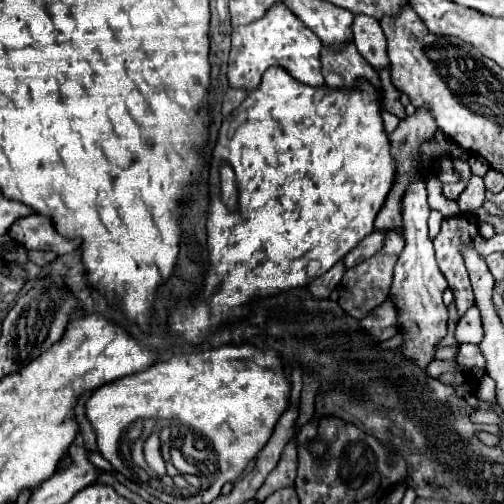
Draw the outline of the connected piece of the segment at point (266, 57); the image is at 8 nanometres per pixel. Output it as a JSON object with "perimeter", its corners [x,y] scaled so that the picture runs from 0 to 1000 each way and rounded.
{"perimeter":[[[548,8],[536,24],[488,52],[468,52],[460,60],[460,99],[452,123],[452,167],[456,175],[476,175],[500,183],[516,171],[520,147],[536,131],[560,131],[591,163],[611,171],[643,171],[643,151],[635,147],[635,75],[619,67],[567,12]]]}

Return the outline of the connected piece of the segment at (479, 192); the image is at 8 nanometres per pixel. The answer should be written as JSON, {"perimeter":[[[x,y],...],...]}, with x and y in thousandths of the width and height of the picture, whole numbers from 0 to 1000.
{"perimeter":[[[937,349],[933,353],[933,365],[929,373],[913,385],[909,393],[909,409],[913,409],[913,421],[925,425],[925,421],[937,421],[944,413],[952,413],[960,405],[960,357],[952,349]]]}

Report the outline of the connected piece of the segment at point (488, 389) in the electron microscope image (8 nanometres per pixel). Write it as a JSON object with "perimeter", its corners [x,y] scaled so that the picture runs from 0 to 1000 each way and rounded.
{"perimeter":[[[960,746],[948,762],[948,774],[944,774],[944,790],[948,794],[960,794],[960,798],[976,798],[984,790],[984,762],[972,746]]]}

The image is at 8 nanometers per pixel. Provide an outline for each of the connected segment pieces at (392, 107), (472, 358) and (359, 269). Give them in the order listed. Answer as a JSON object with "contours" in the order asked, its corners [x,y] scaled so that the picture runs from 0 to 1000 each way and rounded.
{"contours":[[[[774,135],[754,143],[754,159],[758,159],[758,179],[762,179],[762,218],[778,222],[794,238],[802,236],[806,232],[804,214],[794,200],[798,183],[782,175],[774,159]]],[[[913,683],[905,718],[909,718],[917,730],[929,730],[929,734],[960,734],[960,738],[964,738],[960,706],[956,706],[952,690],[940,687],[940,683]]],[[[770,456],[762,464],[762,488],[750,504],[706,524],[702,532],[687,536],[687,544],[671,567],[671,603],[687,623],[694,623],[702,631],[722,631],[738,611],[754,607],[770,591],[770,571],[778,563],[778,536],[782,536],[782,524],[786,524],[798,492],[802,492],[798,464],[786,456]]]]}

